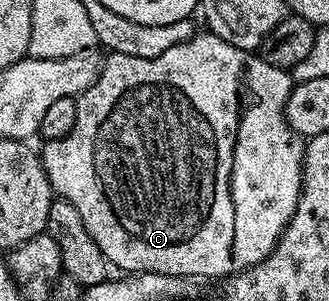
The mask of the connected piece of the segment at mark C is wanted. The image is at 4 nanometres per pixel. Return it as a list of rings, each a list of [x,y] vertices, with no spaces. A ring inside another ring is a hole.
[[[196,33],[186,43],[178,43],[172,49],[167,49],[158,57],[130,57],[123,53],[109,54],[100,64],[100,76],[90,85],[90,89],[80,92],[77,120],[68,135],[60,139],[49,139],[43,144],[44,151],[39,152],[40,162],[44,165],[44,172],[50,181],[53,192],[59,198],[70,201],[78,214],[82,216],[82,225],[86,225],[86,233],[98,241],[104,256],[108,258],[113,268],[121,267],[124,273],[152,272],[154,274],[201,275],[204,279],[223,280],[230,275],[237,275],[240,271],[258,265],[276,248],[281,233],[286,229],[290,217],[300,199],[300,176],[302,174],[303,146],[298,142],[292,143],[294,133],[288,128],[284,116],[284,106],[290,97],[294,80],[285,68],[270,65],[261,59],[259,54],[248,53],[230,45],[230,41],[222,41],[222,37],[211,33]],[[245,100],[272,100],[276,104],[276,155],[268,151],[268,155],[260,155],[260,159],[252,159],[252,167],[264,167],[264,171],[272,171],[276,167],[276,219],[236,219],[232,215],[232,199],[228,199],[228,171],[232,171],[232,155],[214,155],[214,111],[222,107],[228,109],[230,103],[245,103]]]

